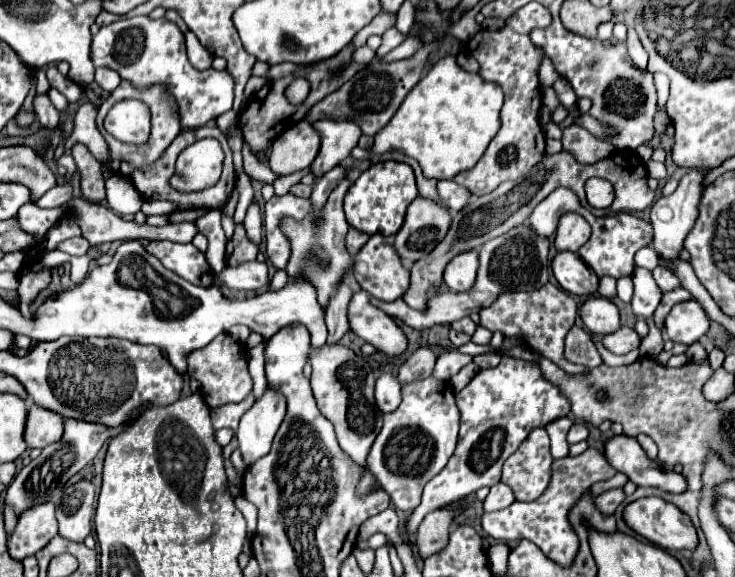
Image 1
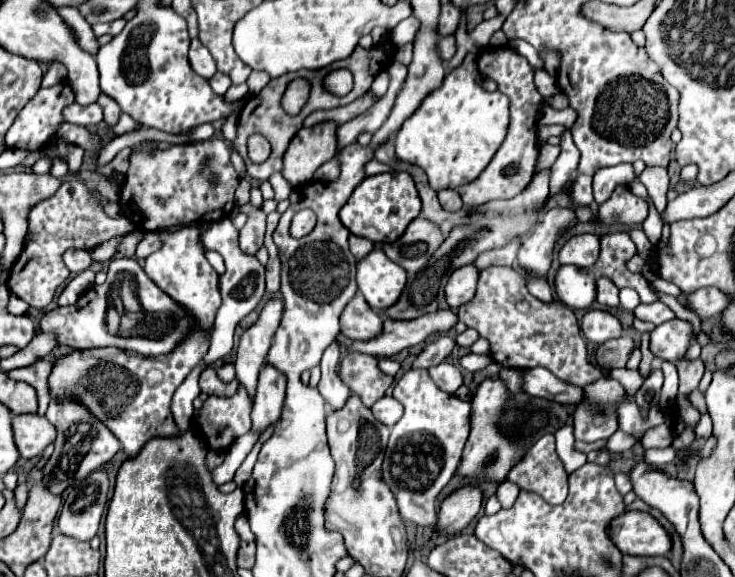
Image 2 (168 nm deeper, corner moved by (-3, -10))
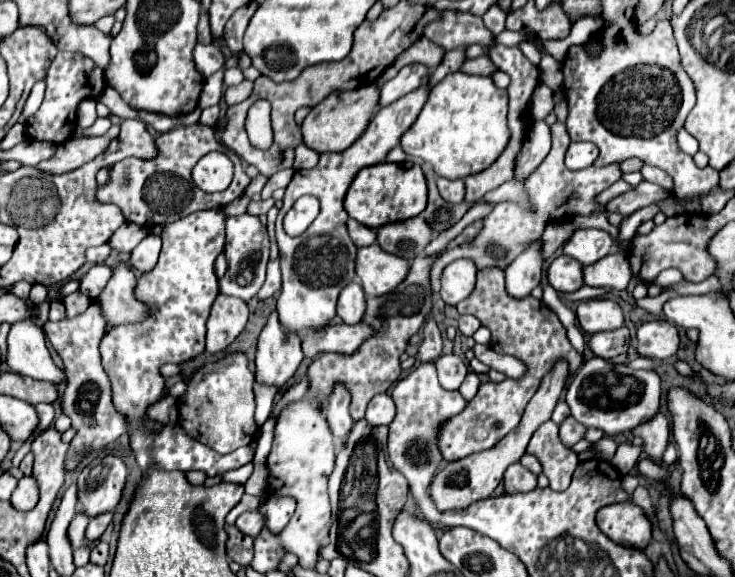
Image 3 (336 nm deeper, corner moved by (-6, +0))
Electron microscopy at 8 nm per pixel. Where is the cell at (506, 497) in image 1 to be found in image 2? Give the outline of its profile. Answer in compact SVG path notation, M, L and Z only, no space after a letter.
M505 480L505 482L499 486L499 490L497 490L497 498L499 498L499 502L501 502L503 508L513 506L517 494L519 494L519 486L517 486L515 482L509 482L509 480Z

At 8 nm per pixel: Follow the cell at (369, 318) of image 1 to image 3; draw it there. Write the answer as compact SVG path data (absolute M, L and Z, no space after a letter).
M350 282L338 298L338 316L344 324L358 324L366 312L366 294L358 282Z

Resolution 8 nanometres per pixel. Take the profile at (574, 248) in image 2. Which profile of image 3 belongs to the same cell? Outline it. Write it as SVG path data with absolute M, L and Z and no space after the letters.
M586 228L574 232L574 236L564 244L564 254L576 258L582 266L590 266L608 256L612 252L612 246L614 242L608 232L598 228Z

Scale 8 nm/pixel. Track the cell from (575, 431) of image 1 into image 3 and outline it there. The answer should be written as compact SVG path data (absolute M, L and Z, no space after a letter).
M598 356L586 360L566 392L572 416L586 428L600 428L608 436L632 430L650 420L660 408L660 376L656 372L632 370L626 364L610 364Z

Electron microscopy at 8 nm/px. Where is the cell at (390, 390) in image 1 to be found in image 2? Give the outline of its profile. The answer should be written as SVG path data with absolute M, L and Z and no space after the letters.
M383 396L381 400L377 400L371 406L371 412L373 412L375 418L379 418L381 424L385 424L385 426L391 428L403 416L403 406L399 402L395 402L393 396Z

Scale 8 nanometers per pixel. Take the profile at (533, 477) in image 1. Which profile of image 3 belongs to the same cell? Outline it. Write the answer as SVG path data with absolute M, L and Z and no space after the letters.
M552 420L544 422L528 444L528 454L538 456L542 472L548 476L552 490L566 490L574 468L578 466L578 454L566 448L558 436L558 424Z

